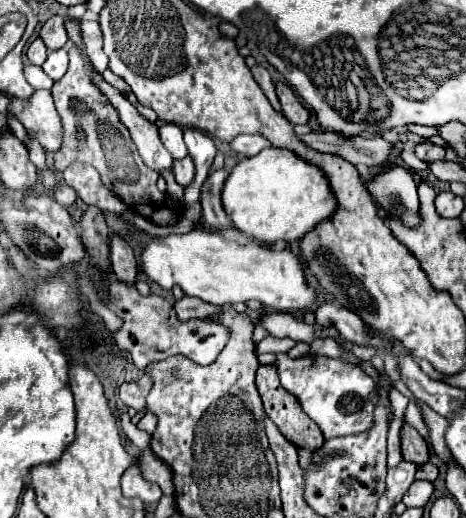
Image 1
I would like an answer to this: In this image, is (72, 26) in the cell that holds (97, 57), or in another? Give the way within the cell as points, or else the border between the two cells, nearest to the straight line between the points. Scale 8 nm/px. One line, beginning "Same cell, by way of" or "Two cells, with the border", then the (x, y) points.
Two cells, with the border (79, 20), (81, 30), (81, 41), (83, 41), (85, 48), (84, 52)

